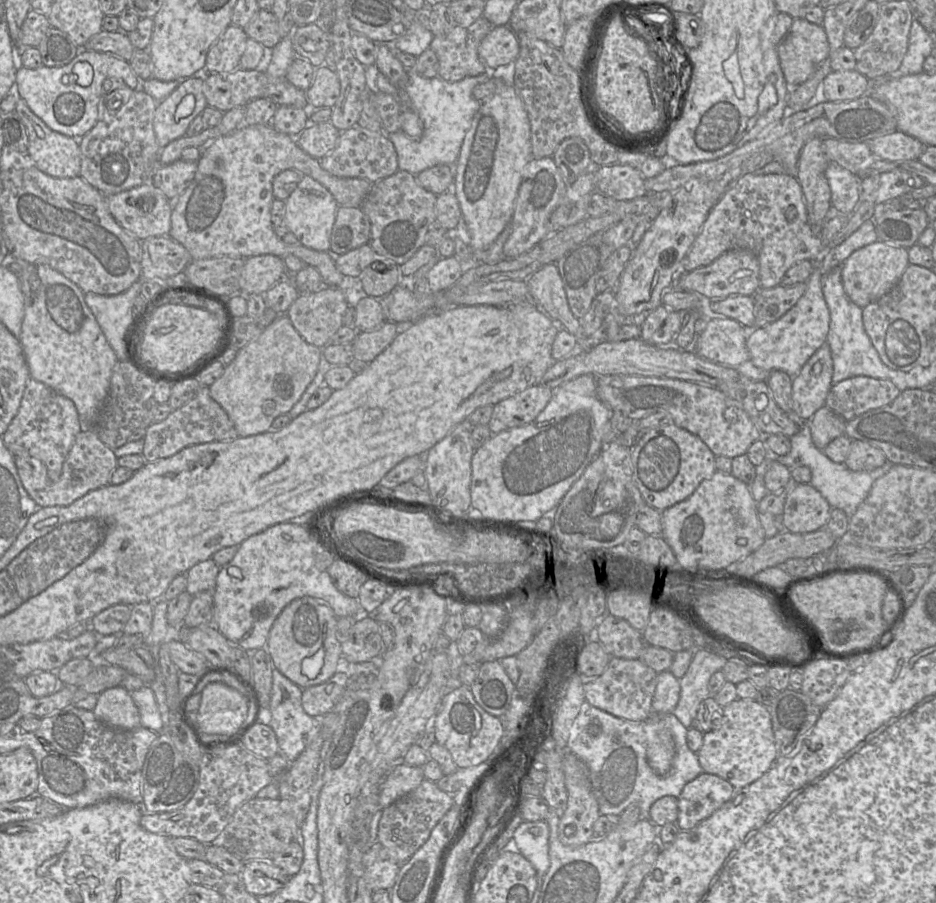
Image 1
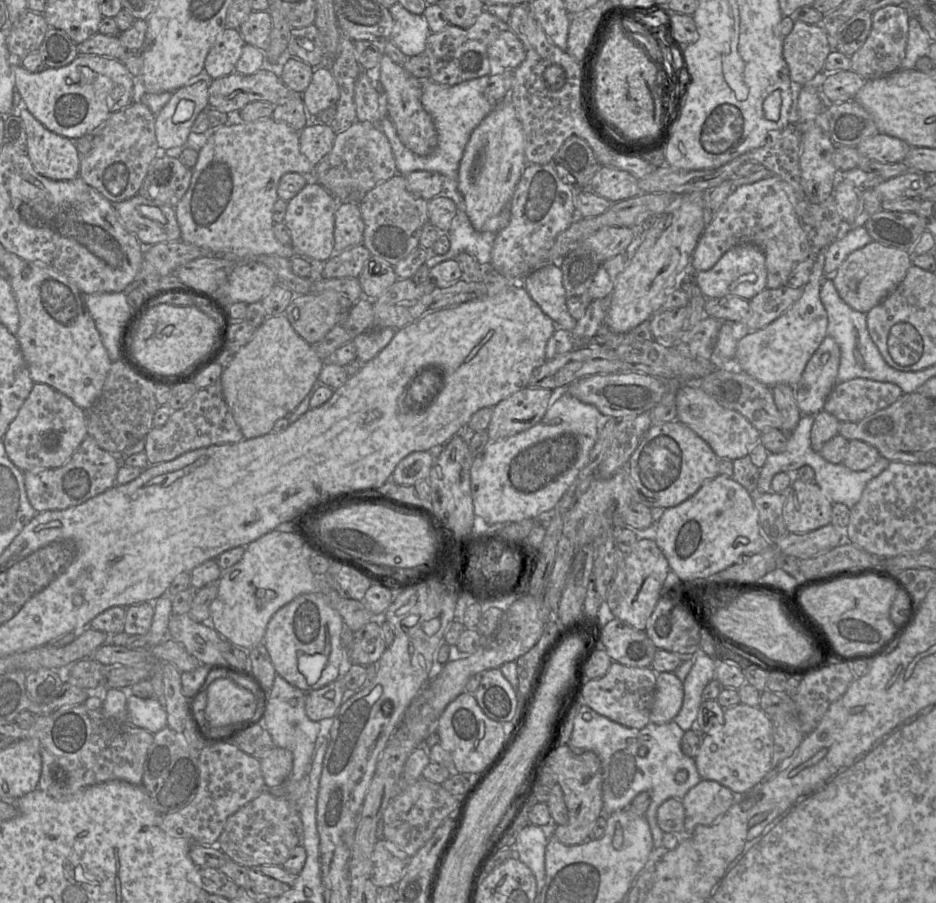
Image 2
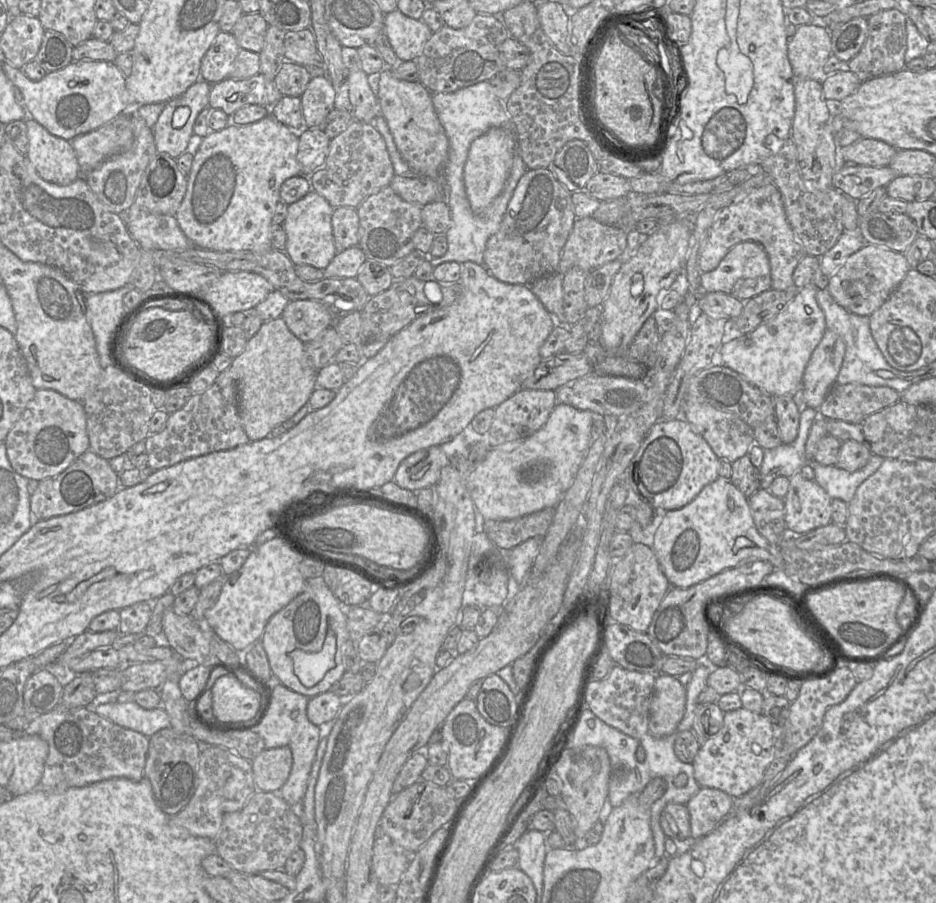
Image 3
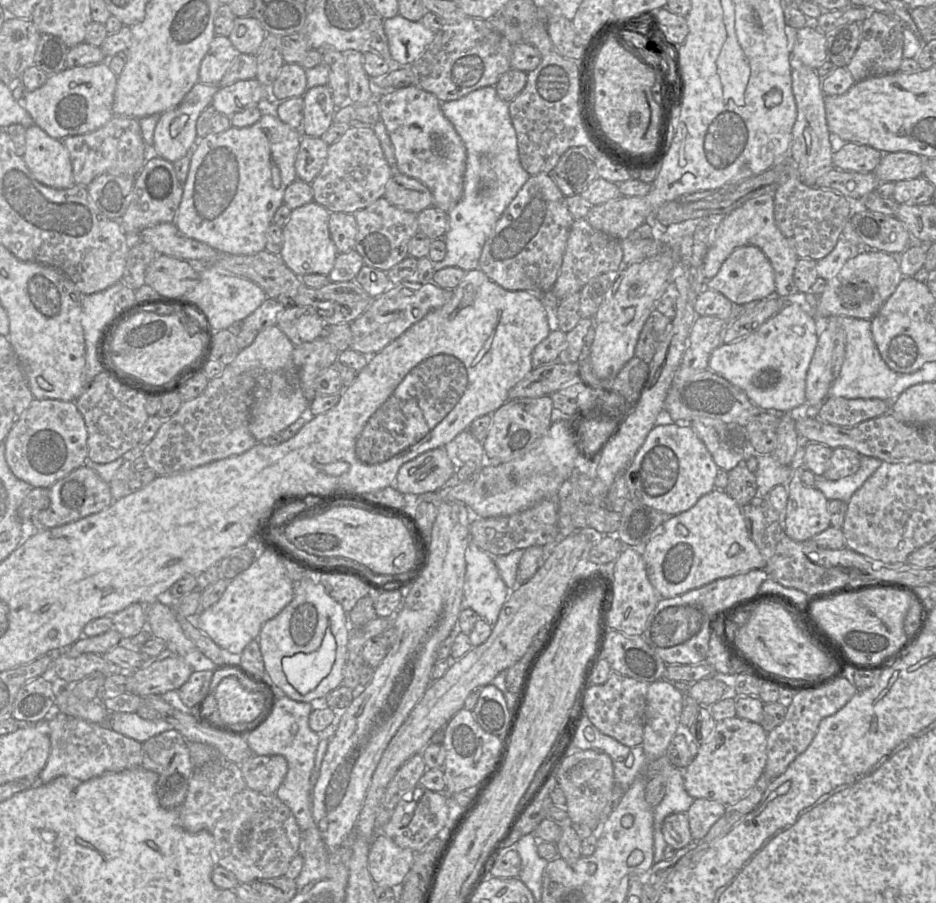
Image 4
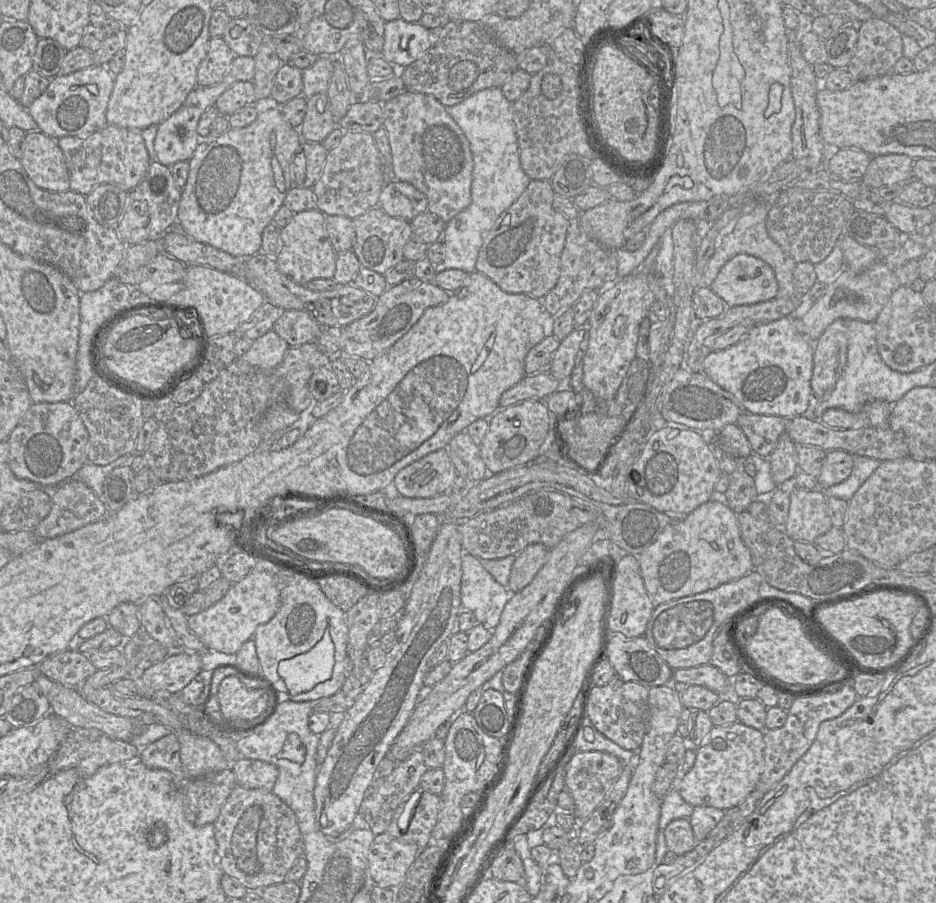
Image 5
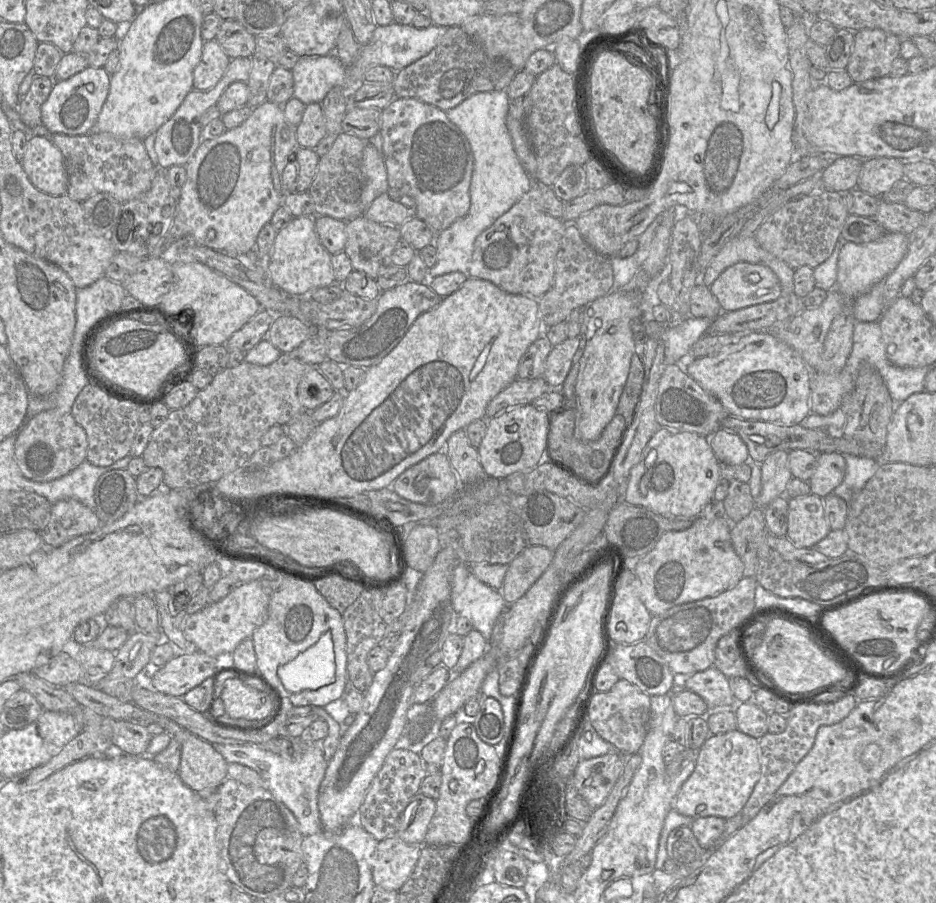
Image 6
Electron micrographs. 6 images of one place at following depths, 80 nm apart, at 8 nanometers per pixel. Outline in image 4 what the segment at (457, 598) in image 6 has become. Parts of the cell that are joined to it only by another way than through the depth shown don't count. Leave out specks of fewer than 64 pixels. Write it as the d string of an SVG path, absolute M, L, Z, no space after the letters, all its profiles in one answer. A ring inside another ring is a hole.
M471 540L465 551L465 561L465 606L493 626L512 590L502 580L493 557Z

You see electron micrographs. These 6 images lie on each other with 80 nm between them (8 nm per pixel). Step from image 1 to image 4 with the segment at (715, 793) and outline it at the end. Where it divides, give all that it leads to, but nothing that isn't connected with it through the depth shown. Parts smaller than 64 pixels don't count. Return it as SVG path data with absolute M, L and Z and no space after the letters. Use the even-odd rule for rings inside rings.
M695 799L686 812L693 840L702 839L724 815L726 805L708 799Z

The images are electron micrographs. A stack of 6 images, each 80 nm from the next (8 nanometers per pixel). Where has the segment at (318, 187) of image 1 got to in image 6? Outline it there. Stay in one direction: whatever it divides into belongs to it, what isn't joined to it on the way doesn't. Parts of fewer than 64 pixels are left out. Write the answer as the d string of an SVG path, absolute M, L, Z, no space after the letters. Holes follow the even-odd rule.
M294 217L276 235L267 259L267 276L271 283L290 296L307 296L313 289L335 283L332 255L321 244L315 229L315 217Z

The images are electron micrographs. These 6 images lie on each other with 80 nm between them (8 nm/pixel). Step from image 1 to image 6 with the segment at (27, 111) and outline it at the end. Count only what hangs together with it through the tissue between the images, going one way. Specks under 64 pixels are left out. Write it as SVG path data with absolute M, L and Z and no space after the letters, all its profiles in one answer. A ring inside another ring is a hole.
M42 136L29 137L21 164L38 190L52 196L67 194L63 155L49 139Z

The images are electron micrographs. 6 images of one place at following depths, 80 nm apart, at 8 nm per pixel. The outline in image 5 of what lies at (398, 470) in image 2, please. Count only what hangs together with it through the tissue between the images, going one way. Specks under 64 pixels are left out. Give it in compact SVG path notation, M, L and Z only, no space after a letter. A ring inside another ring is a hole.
M442 448L401 469L393 485L405 497L433 498L447 493L456 476L448 449Z

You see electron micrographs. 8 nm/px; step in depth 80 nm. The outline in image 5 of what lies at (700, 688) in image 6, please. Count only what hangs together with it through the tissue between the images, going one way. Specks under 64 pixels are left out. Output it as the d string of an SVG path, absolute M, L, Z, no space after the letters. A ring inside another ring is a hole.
M710 663L697 667L676 669L673 672L673 680L688 686L704 686L720 695L727 695L728 677Z

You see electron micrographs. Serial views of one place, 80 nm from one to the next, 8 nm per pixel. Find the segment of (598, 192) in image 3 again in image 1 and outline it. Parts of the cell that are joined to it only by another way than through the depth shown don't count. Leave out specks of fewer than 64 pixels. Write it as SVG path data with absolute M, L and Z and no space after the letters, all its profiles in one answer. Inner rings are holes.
M615 163L595 167L596 190L616 201L630 201L648 194L641 173L629 166Z

